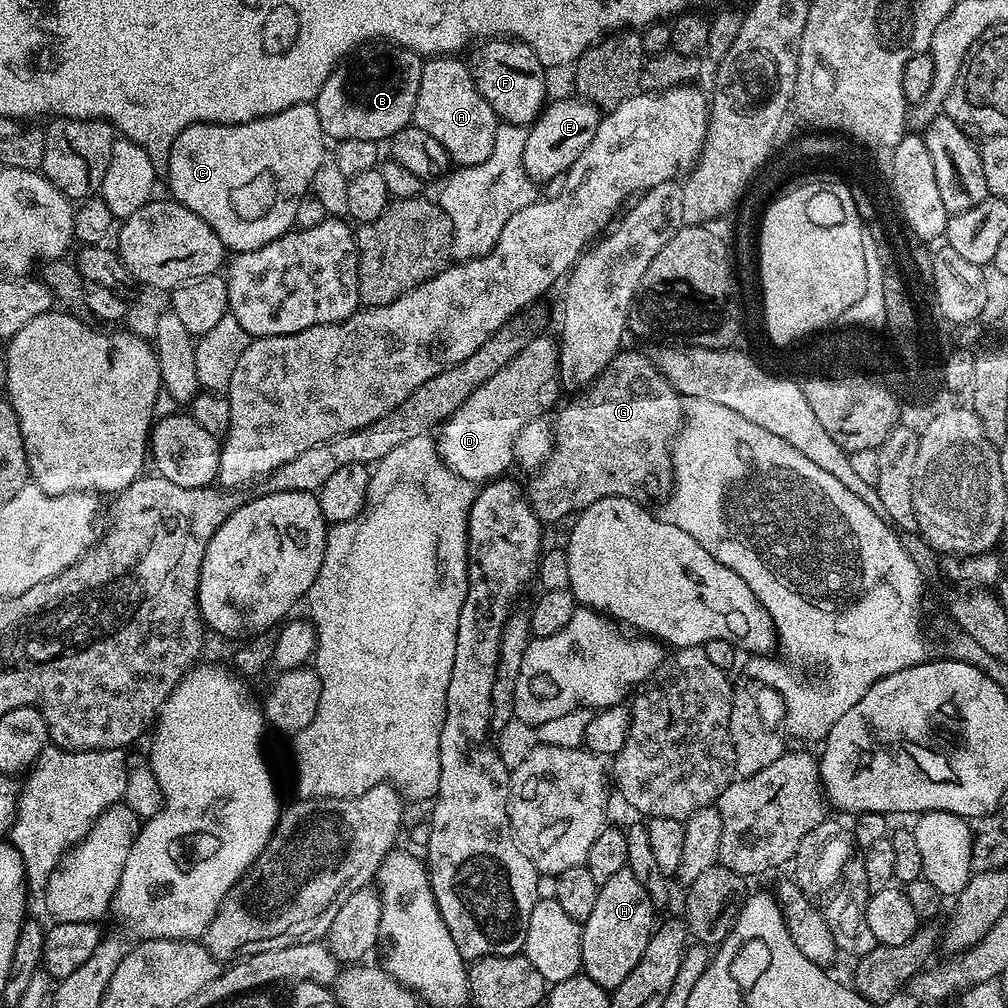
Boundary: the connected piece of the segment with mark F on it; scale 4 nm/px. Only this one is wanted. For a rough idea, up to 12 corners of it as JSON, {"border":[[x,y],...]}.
{"border":[[488,38],[467,53],[503,123],[536,123],[549,99],[531,46]]}

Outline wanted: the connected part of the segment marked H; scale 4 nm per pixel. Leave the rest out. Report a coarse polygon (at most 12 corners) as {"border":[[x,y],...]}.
{"border":[[627,868],[582,921],[583,975],[609,990],[638,966],[654,905]]}

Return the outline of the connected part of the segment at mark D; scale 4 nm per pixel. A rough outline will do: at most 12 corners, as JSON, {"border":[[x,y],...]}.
{"border":[[533,336],[438,429],[440,459],[480,486],[562,392],[560,349]]}

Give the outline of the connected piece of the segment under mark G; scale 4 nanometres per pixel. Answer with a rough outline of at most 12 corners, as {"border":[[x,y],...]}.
{"border":[[617,352],[554,420],[528,500],[545,525],[663,501],[686,404]]}

